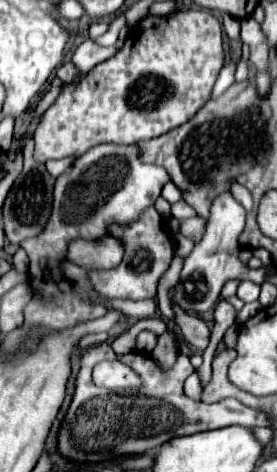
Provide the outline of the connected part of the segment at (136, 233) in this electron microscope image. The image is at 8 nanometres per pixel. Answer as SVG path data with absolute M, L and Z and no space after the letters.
M154 207L146 209L146 213L134 221L132 225L112 225L110 235L122 237L126 243L126 253L122 263L112 271L90 271L92 287L110 297L110 299L154 299L158 291L160 275L168 271L170 261L174 257L172 237L162 227L162 217Z

